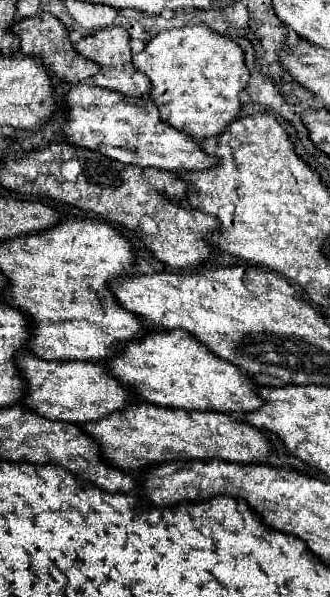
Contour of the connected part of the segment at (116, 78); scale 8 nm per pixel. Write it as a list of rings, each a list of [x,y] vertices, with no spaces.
[[[110,26],[110,28],[104,28],[104,30],[98,30],[90,36],[84,36],[80,42],[76,42],[76,50],[88,58],[88,60],[94,60],[96,64],[100,64],[100,72],[94,76],[94,84],[100,86],[100,88],[108,88],[108,90],[116,90],[116,92],[122,92],[126,96],[146,96],[150,94],[150,88],[152,88],[152,82],[150,78],[140,72],[134,64],[132,64],[132,50],[130,50],[130,34],[126,32],[126,28],[122,26]]]

